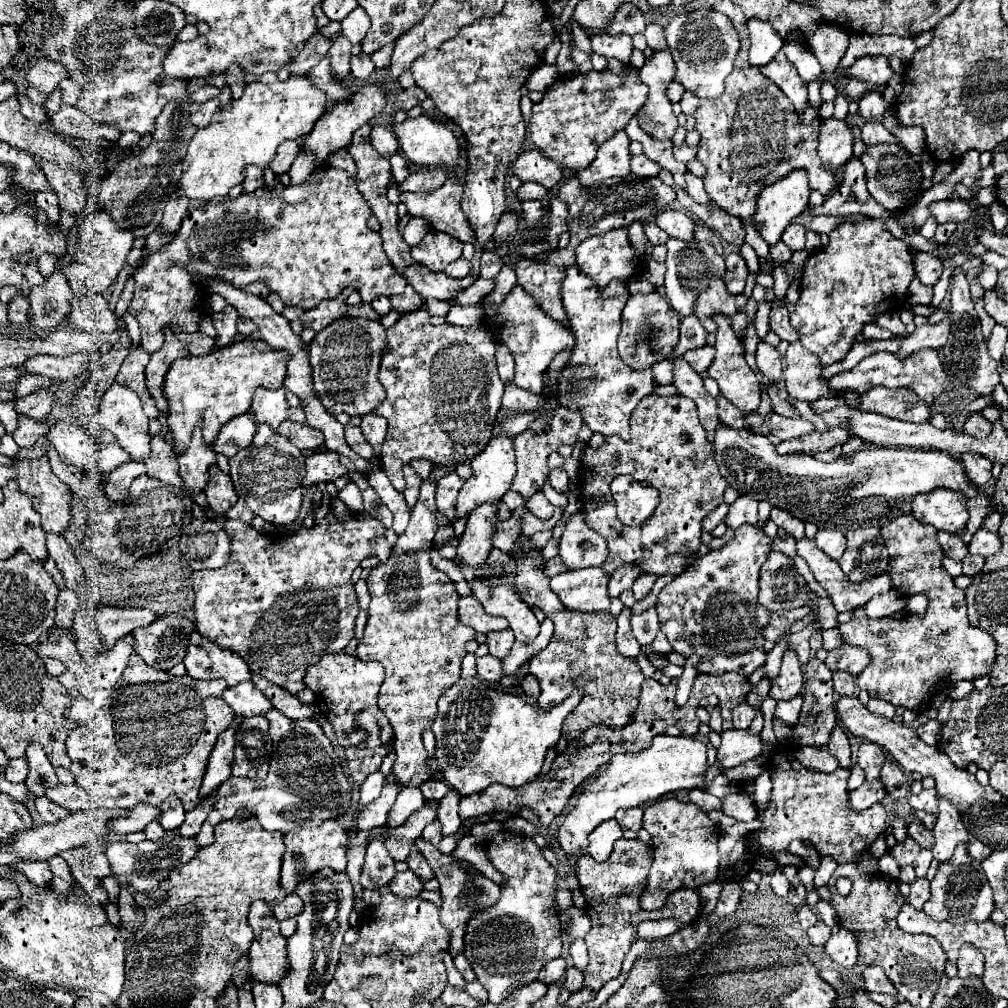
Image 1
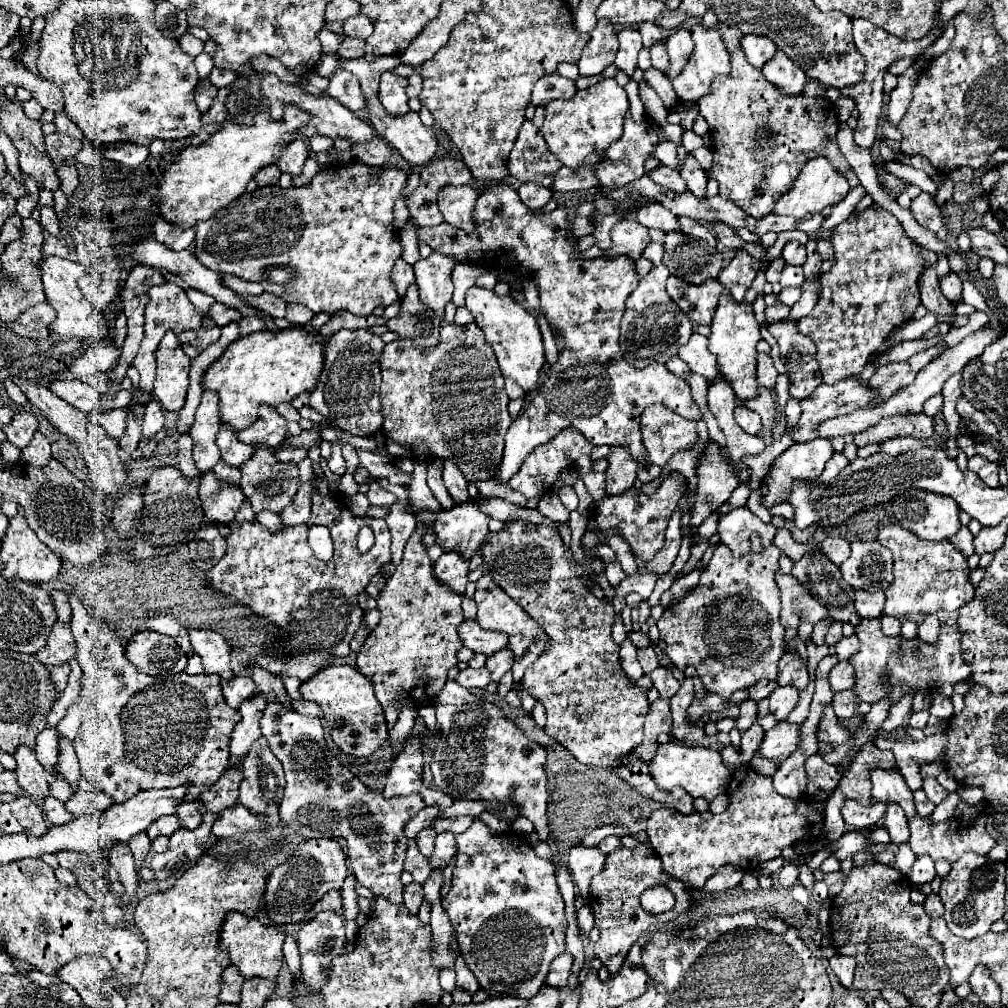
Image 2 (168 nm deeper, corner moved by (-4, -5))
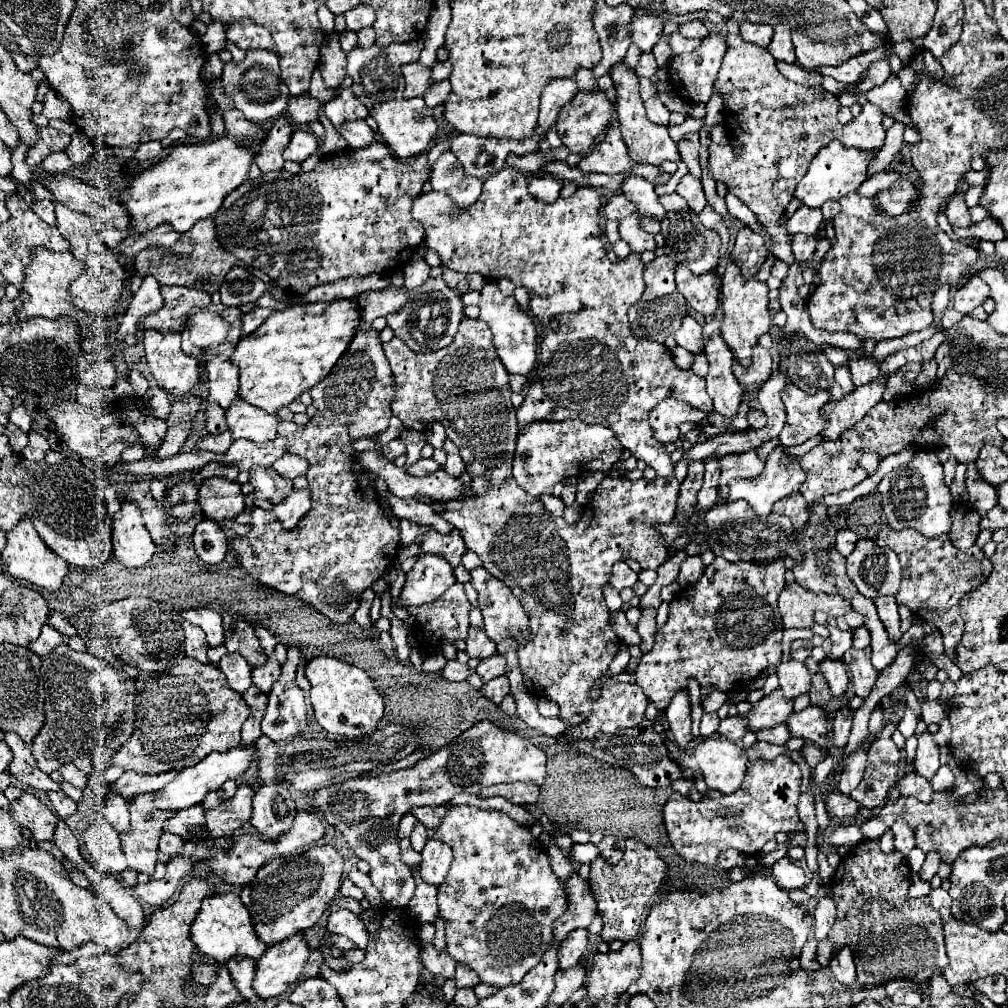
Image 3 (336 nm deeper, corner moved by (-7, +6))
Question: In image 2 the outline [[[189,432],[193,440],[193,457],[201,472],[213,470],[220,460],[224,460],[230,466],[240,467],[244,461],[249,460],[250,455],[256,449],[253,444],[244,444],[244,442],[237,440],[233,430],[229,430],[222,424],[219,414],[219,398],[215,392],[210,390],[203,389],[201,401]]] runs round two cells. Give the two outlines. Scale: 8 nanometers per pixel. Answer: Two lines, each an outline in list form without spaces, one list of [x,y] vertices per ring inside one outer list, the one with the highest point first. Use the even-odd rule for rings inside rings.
[[[203,389],[194,422],[189,428],[193,440],[193,457],[201,472],[213,470],[221,460],[217,435],[223,426],[219,414],[219,398],[215,392]]]
[[[225,425],[220,427],[217,445],[220,449],[221,460],[230,466],[237,467],[240,467],[244,461],[248,461],[256,449],[253,444],[244,444],[244,442],[237,440],[233,430],[229,430]]]

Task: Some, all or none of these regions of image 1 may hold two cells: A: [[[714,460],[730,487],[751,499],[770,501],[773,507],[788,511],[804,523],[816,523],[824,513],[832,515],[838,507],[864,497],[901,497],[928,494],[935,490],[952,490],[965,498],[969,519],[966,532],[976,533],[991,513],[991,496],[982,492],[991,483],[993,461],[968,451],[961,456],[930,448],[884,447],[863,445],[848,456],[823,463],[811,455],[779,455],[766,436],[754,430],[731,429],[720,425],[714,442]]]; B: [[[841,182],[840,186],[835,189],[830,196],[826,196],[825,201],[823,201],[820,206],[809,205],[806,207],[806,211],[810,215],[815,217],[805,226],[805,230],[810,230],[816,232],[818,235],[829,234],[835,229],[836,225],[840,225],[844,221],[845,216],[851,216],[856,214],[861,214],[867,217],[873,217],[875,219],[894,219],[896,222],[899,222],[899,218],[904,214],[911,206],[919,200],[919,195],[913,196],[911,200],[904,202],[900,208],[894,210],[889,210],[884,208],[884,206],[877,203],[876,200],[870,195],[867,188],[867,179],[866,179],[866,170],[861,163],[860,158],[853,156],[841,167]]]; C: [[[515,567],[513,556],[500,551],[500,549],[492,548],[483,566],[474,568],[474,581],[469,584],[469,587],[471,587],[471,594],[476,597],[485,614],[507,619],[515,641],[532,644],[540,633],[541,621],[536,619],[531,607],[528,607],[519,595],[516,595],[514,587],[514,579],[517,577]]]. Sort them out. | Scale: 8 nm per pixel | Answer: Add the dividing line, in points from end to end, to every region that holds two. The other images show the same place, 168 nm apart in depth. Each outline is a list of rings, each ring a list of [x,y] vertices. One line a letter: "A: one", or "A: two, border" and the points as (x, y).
A: two, border (960, 457), (967, 477), (980, 489)
B: two, border (814, 215), (840, 214), (843, 217)
C: one

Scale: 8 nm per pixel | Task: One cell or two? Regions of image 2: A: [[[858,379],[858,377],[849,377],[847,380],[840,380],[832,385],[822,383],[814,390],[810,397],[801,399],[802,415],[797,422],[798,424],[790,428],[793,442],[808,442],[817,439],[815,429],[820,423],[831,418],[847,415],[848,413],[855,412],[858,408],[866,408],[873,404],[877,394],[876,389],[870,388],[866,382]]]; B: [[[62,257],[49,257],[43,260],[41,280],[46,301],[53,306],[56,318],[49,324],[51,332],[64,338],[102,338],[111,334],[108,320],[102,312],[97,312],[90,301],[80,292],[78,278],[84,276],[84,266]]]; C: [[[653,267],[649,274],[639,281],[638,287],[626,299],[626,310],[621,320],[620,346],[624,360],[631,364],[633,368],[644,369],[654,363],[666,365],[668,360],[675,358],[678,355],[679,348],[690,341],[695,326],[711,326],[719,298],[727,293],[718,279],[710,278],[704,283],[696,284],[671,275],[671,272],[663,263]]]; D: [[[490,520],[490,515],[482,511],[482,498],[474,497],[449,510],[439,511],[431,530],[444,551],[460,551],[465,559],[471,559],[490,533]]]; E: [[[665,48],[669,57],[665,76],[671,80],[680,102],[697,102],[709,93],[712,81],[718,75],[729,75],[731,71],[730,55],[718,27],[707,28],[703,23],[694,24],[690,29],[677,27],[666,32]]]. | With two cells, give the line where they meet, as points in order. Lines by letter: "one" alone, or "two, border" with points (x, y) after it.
A: one
B: one
C: two, border (670, 274), (666, 278), (666, 292), (694, 326)
D: one
E: two, border (690, 29), (689, 32), (693, 43), (692, 51), (679, 74), (671, 81)

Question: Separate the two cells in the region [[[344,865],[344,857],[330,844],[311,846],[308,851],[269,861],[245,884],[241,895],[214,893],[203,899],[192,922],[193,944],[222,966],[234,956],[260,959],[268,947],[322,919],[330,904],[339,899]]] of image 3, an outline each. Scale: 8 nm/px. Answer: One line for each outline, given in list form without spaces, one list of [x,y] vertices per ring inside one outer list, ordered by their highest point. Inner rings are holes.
[[[328,844],[311,846],[308,851],[271,860],[259,868],[240,895],[250,913],[257,938],[271,947],[316,925],[330,904],[339,899],[344,865],[340,851]]]
[[[235,893],[212,894],[203,899],[201,909],[192,922],[191,940],[200,952],[216,959],[225,966],[234,956],[251,957],[258,960],[263,956],[267,946],[257,938],[250,913],[247,911],[240,895]]]

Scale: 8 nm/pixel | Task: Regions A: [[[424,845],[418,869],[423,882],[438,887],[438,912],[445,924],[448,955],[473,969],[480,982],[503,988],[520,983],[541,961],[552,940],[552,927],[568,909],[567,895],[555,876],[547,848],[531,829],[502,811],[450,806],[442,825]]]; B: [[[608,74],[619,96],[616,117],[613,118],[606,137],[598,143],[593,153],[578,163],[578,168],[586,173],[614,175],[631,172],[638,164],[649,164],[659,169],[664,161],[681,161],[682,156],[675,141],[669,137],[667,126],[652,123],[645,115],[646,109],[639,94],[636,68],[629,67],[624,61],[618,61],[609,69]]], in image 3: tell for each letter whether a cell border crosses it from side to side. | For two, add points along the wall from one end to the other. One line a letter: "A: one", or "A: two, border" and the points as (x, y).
A: two, border (432, 837), (434, 836), (444, 842), (451, 849), (452, 853), (448, 873), (438, 887)
B: two, border (616, 116), (619, 132), (626, 145), (627, 154), (638, 163)

